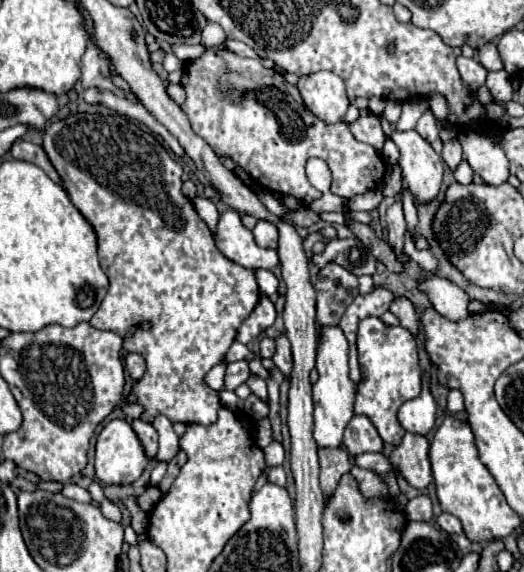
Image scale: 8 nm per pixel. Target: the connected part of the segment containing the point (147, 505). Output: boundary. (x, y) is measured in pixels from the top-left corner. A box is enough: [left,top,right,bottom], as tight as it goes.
[136,486,162,513]

